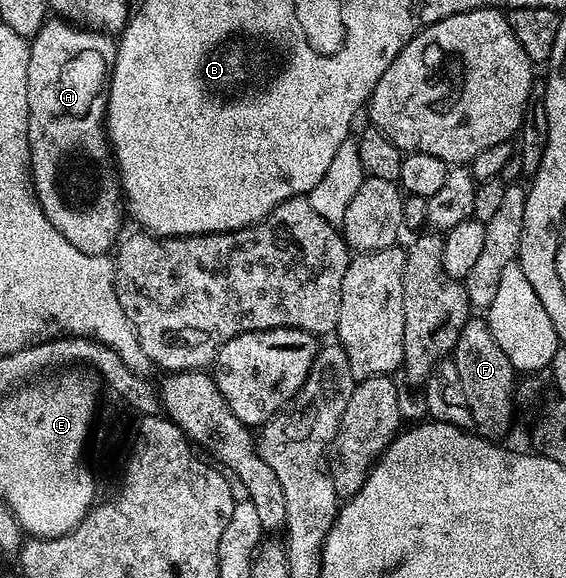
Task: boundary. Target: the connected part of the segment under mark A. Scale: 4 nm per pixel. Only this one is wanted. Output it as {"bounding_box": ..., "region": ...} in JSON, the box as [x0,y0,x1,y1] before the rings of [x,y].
{"bounding_box":[27,18,123,256],"region":[[[50,18],[39,30],[39,34],[32,37],[29,44],[29,61],[27,62],[27,114],[29,115],[29,171],[31,173],[31,187],[41,205],[43,214],[79,250],[92,256],[104,256],[118,243],[117,231],[121,228],[121,208],[123,212],[123,184],[111,163],[111,141],[107,135],[107,109],[109,107],[109,81],[113,75],[113,66],[117,63],[117,44],[112,35],[92,27],[76,28],[65,18]]]}

